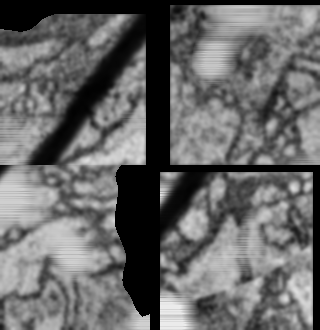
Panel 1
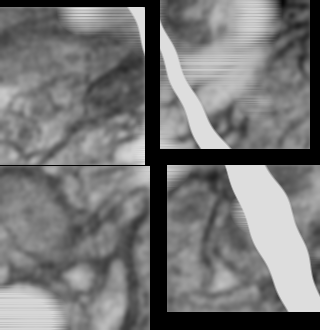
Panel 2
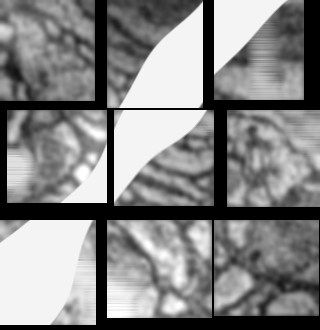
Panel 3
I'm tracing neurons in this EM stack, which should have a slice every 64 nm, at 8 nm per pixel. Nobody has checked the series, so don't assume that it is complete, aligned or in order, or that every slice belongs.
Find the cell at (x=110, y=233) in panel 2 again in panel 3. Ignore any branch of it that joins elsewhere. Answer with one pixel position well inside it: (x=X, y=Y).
(x=200, y=234)

